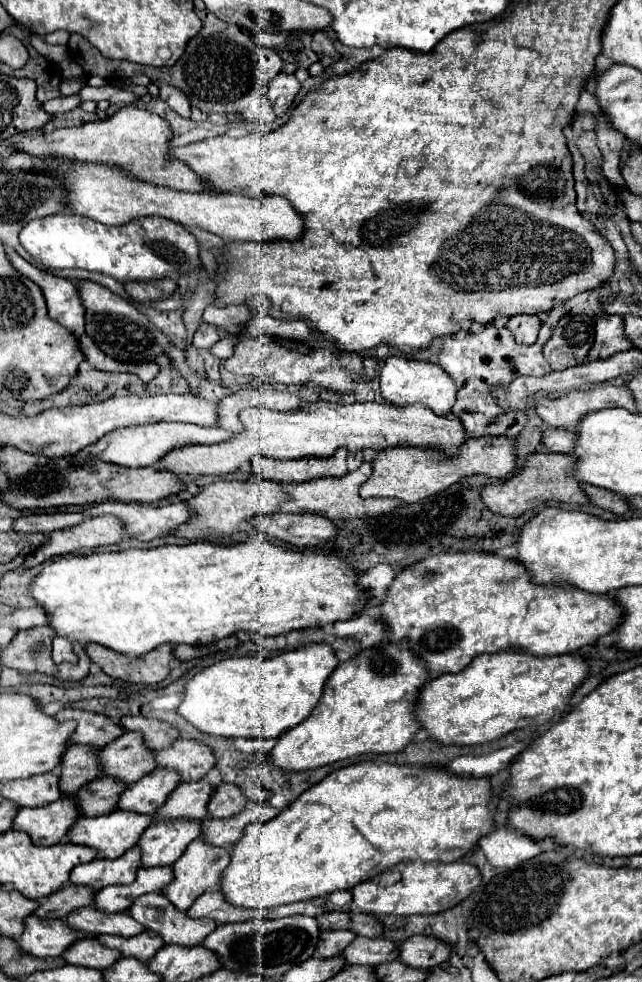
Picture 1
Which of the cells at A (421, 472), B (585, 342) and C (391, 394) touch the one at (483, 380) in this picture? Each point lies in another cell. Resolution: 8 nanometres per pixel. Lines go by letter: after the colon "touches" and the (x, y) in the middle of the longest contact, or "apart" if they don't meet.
A: touches (491, 435)
B: touches (542, 350)
C: touches (451, 379)

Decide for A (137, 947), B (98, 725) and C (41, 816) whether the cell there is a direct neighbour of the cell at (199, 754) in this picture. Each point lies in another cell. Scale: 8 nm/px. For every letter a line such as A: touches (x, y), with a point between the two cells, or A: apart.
A: apart
B: apart
C: apart

